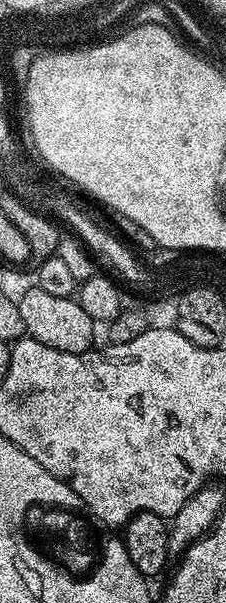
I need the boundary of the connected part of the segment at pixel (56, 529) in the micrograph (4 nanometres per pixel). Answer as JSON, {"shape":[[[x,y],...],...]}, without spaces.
{"shape":[[[78,498],[74,506],[66,506],[66,502],[29,502],[26,510],[22,510],[20,529],[26,546],[30,546],[42,562],[59,570],[62,578],[70,578],[70,582],[90,582],[90,578],[102,570],[106,550],[120,541],[119,535],[91,516]]]}

